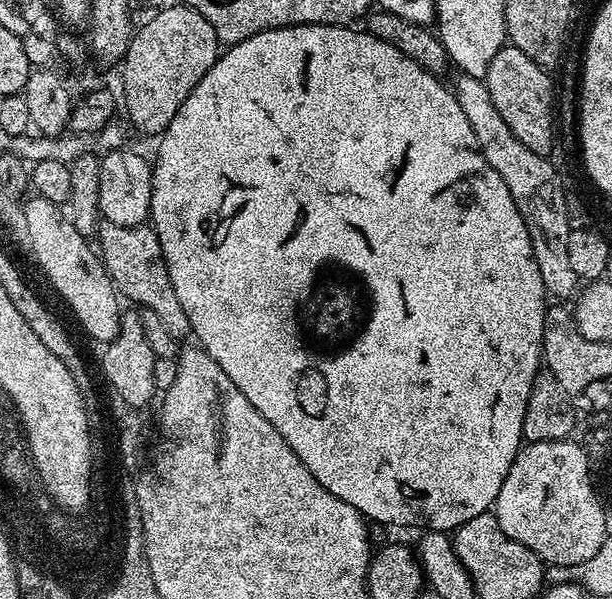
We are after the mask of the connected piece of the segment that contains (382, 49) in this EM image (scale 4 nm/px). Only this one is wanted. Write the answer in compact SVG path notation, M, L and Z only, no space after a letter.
M286 25L280 29L261 31L241 43L224 48L219 58L205 71L201 83L189 91L185 103L181 103L181 111L173 115L173 123L162 133L161 147L153 160L152 195L150 204L149 224L155 230L161 243L161 251L165 259L165 267L169 271L169 279L173 283L173 291L177 291L177 299L181 307L185 307L185 315L189 315L191 332L194 340L206 353L213 358L237 383L237 391L257 407L273 427L293 447L297 459L309 467L309 471L337 499L349 503L357 512L362 513L368 522L380 521L383 525L416 525L419 531L454 531L464 525L473 515L488 512L497 499L497 491L501 491L501 483L505 483L505 475L509 475L509 467L515 462L523 440L523 420L525 407L529 399L529 391L533 387L533 379L539 374L543 355L543 314L545 290L541 283L541 271L537 271L537 263L533 255L533 247L529 239L529 231L525 227L525 219L521 219L521 211L517 211L517 203L513 203L513 195L509 195L509 187L505 187L505 179L485 163L481 151L477 147L477 139L473 135L473 127L469 127L469 119L465 119L465 111L461 111L461 103L457 103L454 92L442 85L436 74L425 71L409 55L405 55L393 43L385 43L385 39L374 37L373 34L359 27L346 25Z

